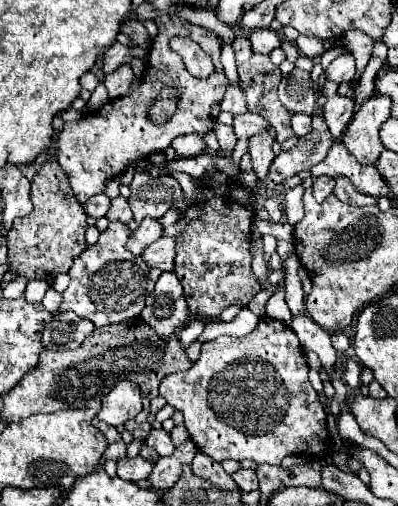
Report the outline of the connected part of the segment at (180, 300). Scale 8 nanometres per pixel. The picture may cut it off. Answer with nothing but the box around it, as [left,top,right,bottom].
[140,272,188,338]

